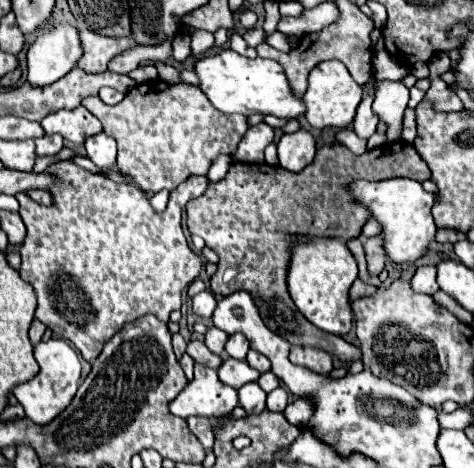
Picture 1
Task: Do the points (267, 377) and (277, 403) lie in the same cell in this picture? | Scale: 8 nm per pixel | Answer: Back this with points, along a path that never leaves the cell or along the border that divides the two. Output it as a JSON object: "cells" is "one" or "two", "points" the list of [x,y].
{"cells":"two","points":[[267,393],[272,392],[272,390],[275,390],[276,388],[278,388],[278,386],[282,385]]}

